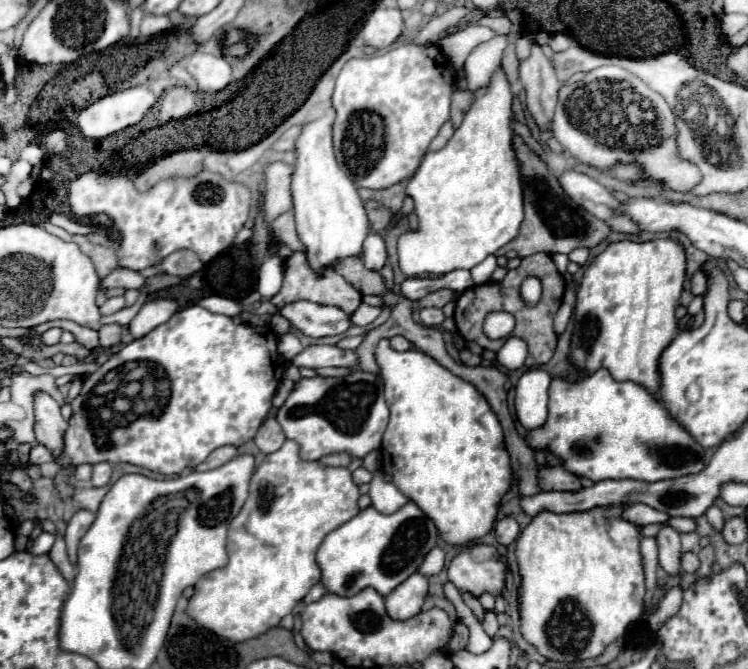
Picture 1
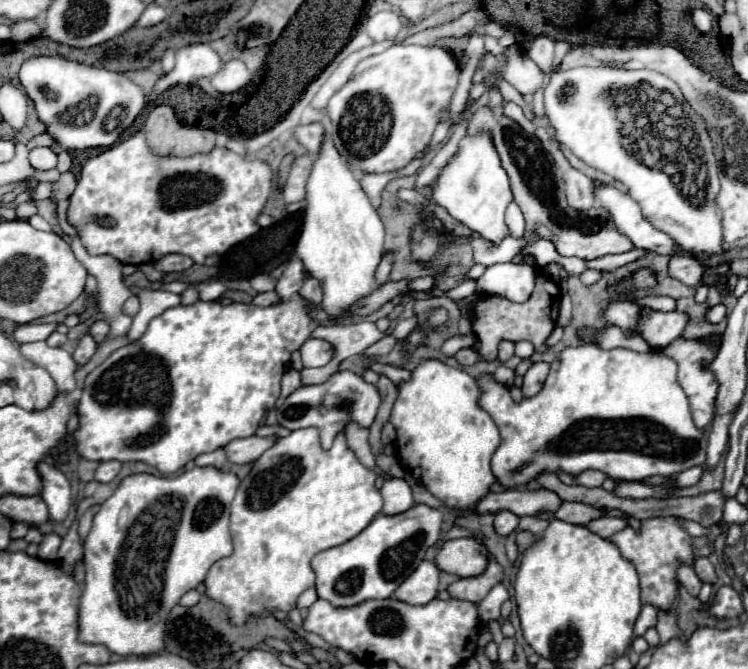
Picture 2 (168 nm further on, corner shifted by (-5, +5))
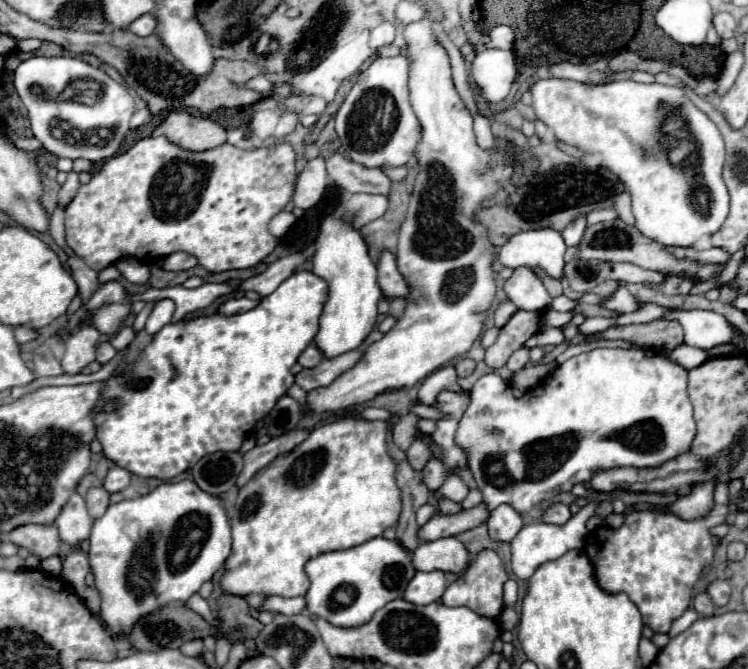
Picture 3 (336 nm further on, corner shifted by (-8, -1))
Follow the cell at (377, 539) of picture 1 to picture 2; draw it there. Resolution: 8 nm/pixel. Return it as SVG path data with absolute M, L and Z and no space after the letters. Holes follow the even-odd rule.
M414 504L410 510L386 516L378 514L368 528L346 544L318 552L312 558L312 570L316 574L318 598L334 604L336 608L352 608L374 598L390 598L394 590L418 568L424 554L440 538L440 526L444 510L430 508L426 504Z

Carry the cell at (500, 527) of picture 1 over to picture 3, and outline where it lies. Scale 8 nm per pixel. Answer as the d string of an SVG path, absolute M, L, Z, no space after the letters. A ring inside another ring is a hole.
M501 504L491 512L487 526L489 526L489 536L493 540L511 542L517 536L517 532L523 528L523 518L517 510L513 510L513 506Z

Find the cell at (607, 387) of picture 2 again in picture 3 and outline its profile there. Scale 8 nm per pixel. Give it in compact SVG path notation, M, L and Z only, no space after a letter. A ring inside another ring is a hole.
M595 348L589 352L577 354L569 360L565 360L561 366L557 366L539 386L535 386L531 392L523 394L521 398L513 396L511 386L501 376L485 374L475 382L475 386L471 390L471 404L469 404L467 412L463 414L463 418L459 422L459 430L457 430L457 444L469 452L469 470L473 474L479 490L483 492L483 500L489 506L489 510L497 508L499 504L511 504L519 514L529 512L541 500L549 500L557 492L569 492L575 484L587 484L589 478L593 478L593 474L597 474L599 470L611 470L611 468L623 468L623 466L659 468L665 462L689 452L693 438L695 438L695 420L693 420L693 406L687 396L687 370L683 366L679 366L677 362L673 362L665 352L651 350L651 348L635 348L635 350L633 348L629 348L629 350L625 350L625 348ZM491 428L499 428L501 434L491 436L489 434Z

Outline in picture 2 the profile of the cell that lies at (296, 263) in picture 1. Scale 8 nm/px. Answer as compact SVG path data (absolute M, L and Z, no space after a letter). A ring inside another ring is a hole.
M306 276L306 282L304 282L300 294L302 294L308 302L312 302L312 304L318 306L320 300L322 300L322 288L320 288L320 282L318 282L316 278L312 278L312 276Z

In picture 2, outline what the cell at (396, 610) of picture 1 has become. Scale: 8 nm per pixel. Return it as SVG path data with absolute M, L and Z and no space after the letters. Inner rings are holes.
M424 560L394 592L394 598L408 604L428 604L438 592L438 574L434 562Z

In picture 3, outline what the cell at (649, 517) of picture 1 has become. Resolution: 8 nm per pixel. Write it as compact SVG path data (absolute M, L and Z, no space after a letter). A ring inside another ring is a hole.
M553 504L553 506L549 506L549 508L543 512L541 520L549 522L549 524L565 524L571 516L573 516L573 514L571 514L569 506L565 506L565 504Z

